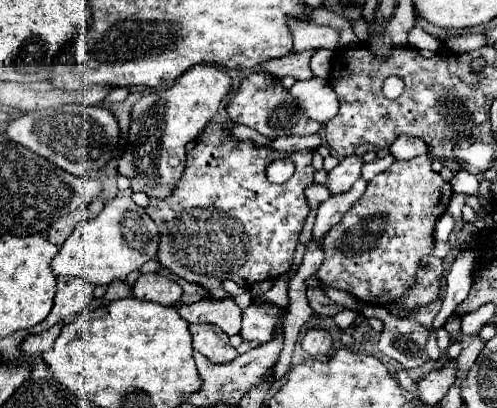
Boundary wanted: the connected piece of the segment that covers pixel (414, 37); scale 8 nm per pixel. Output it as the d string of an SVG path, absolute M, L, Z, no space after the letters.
M414 26L408 35L408 45L415 47L415 49L431 49L431 51L439 51L441 49L441 41L433 35L429 35L427 31L422 28Z

